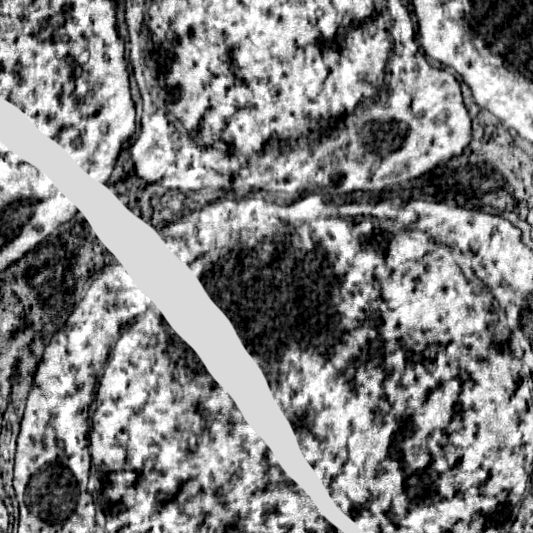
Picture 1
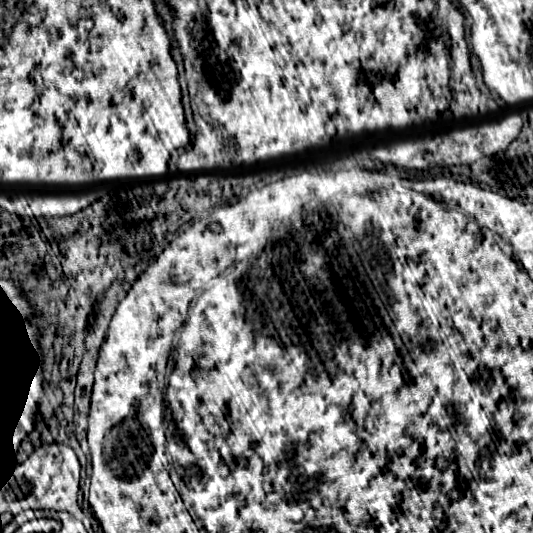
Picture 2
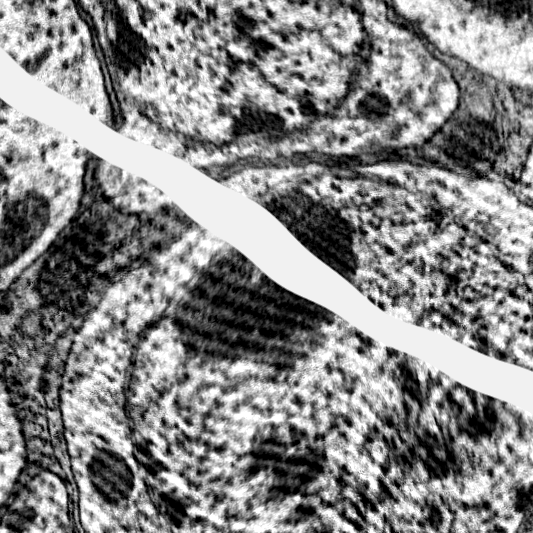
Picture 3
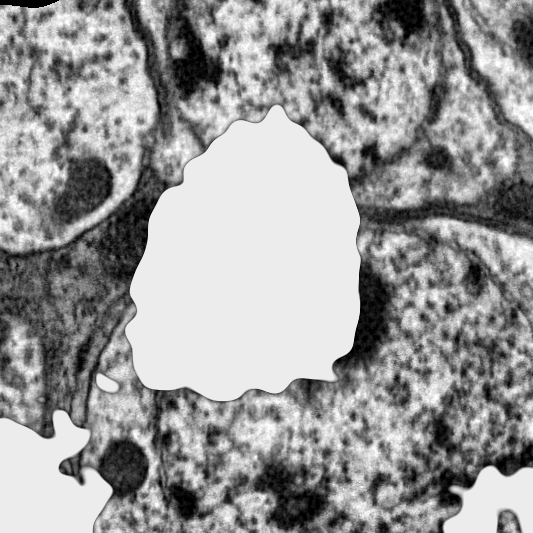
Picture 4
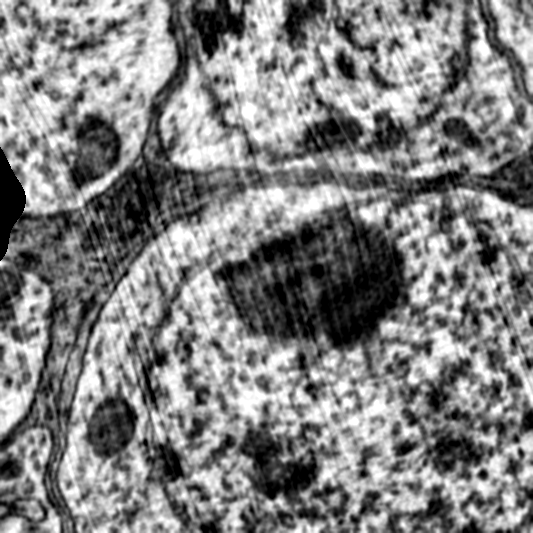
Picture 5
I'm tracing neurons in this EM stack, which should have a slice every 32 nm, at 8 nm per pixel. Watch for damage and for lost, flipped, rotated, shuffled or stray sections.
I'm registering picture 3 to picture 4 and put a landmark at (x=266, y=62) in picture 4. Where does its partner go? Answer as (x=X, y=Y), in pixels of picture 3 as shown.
(x=177, y=33)

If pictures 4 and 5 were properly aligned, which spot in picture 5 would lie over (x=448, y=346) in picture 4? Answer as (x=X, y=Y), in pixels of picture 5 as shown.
(x=453, y=314)

